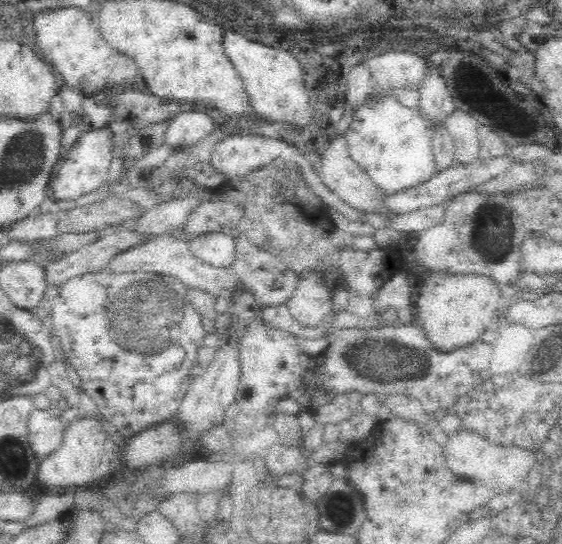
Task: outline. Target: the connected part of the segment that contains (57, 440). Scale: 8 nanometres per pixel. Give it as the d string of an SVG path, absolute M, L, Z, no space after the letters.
M36 410L30 416L30 422L28 422L27 441L38 460L50 456L63 443L64 431L67 425L67 412L52 414L58 414L58 416L62 414L64 426L60 424L60 418L52 418L48 411L42 410Z

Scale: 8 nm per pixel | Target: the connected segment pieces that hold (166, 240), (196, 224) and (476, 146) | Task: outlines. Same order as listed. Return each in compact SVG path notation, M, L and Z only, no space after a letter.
M170 233L158 236L158 238L154 238L154 240L146 242L146 244L134 246L134 248L122 252L122 254L117 254L112 259L112 262L109 262L108 268L124 273L135 273L138 270L144 270L147 273L166 274L166 276L171 276L182 282L193 282L193 280L188 280L192 276L198 276L198 280L200 280L200 276L202 276L202 280L200 280L202 284L203 282L206 282L206 284L210 284L210 282L222 284L222 273L224 272L223 268L212 268L207 263L200 262L198 257L190 252L188 242L178 240L176 236L172 236Z
M220 199L201 200L186 216L186 222L179 230L182 234L190 234L190 236L220 231L233 233L240 219L241 210L234 203Z
M455 109L445 122L455 145L458 162L474 162L480 159L480 124L471 113Z

